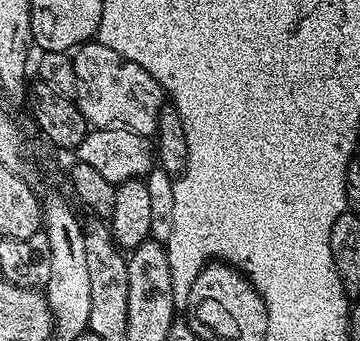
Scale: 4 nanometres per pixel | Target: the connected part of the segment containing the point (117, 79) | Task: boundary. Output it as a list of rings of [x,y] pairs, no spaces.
[[[98,40],[76,47],[71,55],[78,87],[74,101],[89,127],[128,129],[151,139],[158,128],[158,116],[166,105],[164,89],[134,60],[123,58],[118,50],[106,48]]]

